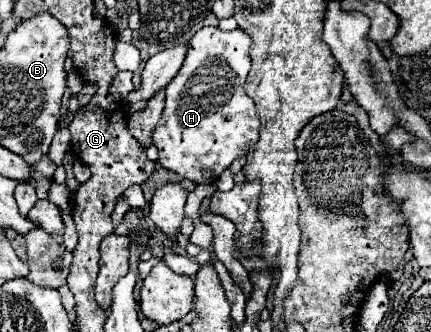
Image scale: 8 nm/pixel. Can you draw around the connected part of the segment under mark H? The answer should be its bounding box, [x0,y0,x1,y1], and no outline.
[152,27,260,183]

